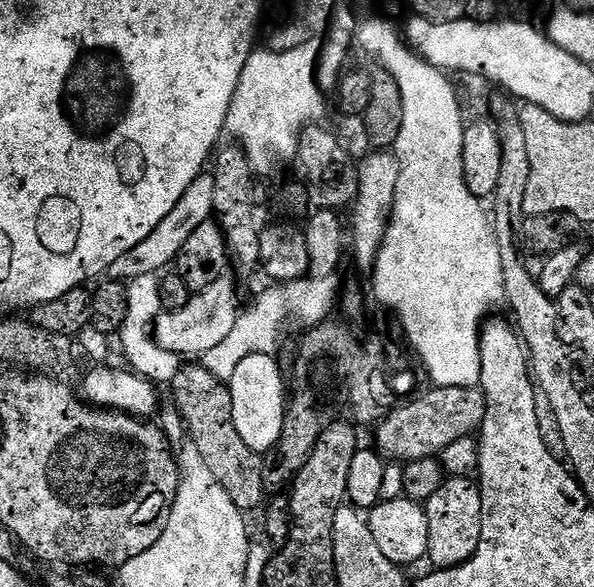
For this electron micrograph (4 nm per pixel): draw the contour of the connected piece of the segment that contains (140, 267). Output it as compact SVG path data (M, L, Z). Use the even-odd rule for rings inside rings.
M201 174L198 178L194 178L194 182L190 182L190 190L186 190L186 194L178 198L178 206L174 206L174 210L170 210L170 214L162 218L158 226L154 226L154 234L138 242L134 250L126 250L126 254L122 254L122 258L118 258L118 262L114 262L114 266L108 268L107 279L129 282L142 275L156 276L171 269L182 246L186 246L187 240L190 239L190 234L194 234L194 230L198 230L202 222L213 219L216 210L214 190L214 178L211 174Z

